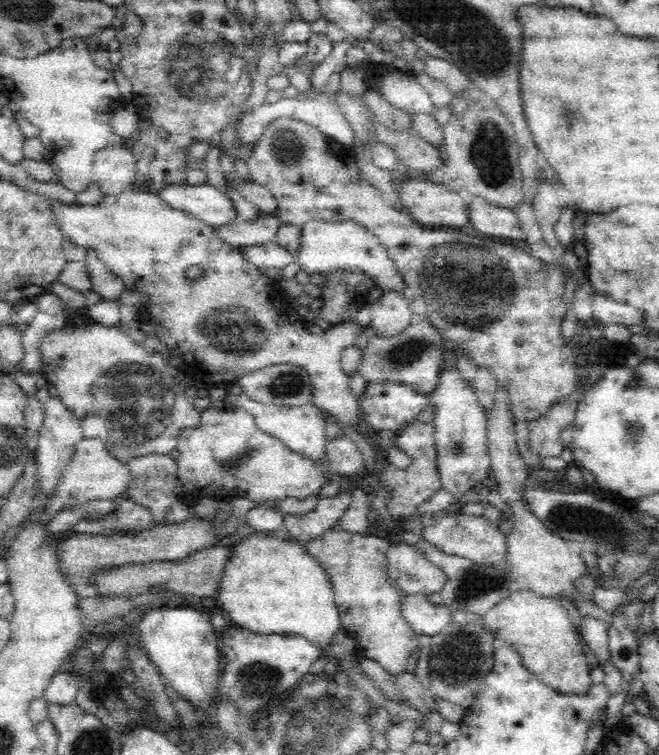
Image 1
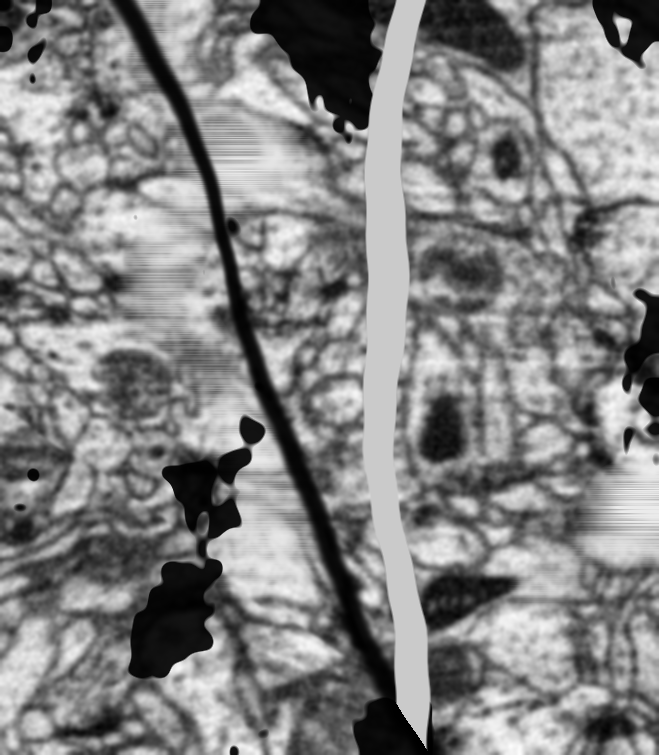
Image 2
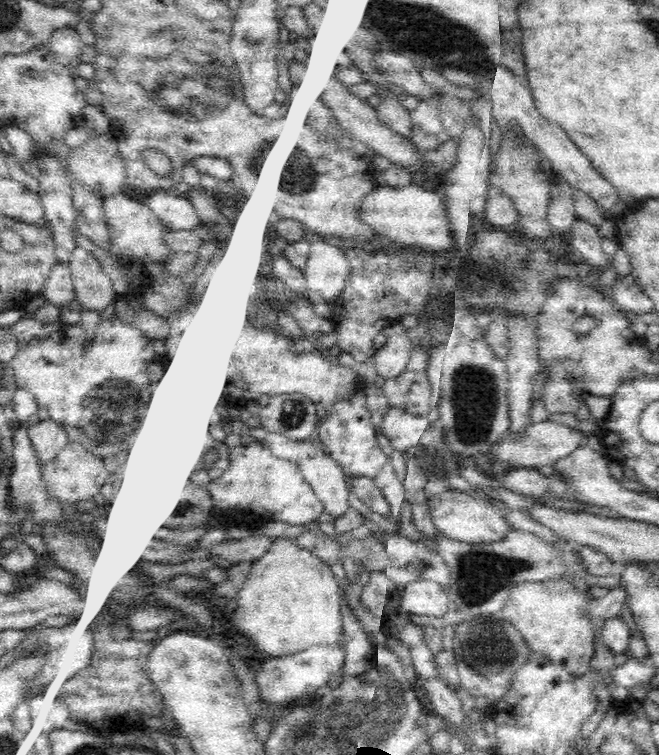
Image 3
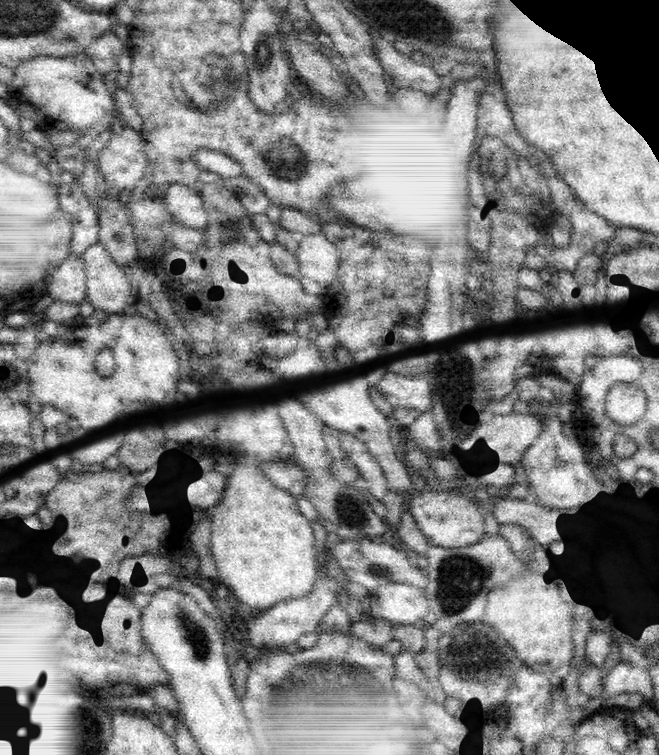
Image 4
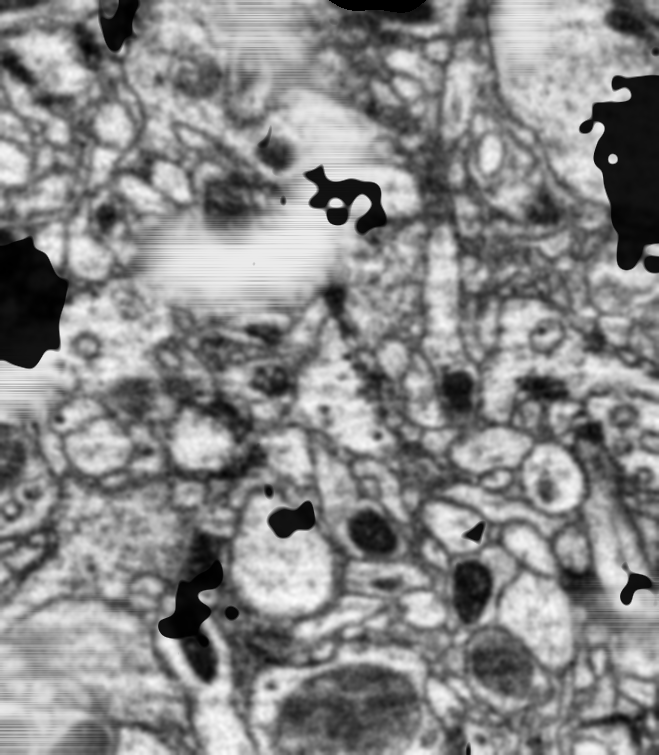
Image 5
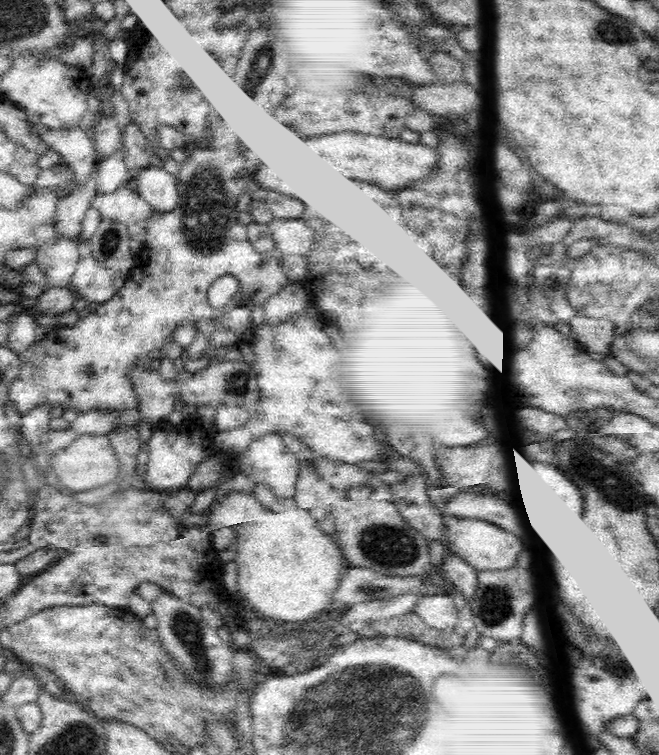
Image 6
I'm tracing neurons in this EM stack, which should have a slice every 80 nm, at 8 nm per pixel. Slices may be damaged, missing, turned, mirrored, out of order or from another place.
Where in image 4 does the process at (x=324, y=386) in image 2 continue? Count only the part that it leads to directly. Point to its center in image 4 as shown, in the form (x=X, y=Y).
(x=402, y=393)

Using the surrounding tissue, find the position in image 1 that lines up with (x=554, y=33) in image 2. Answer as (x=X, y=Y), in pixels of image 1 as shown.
(x=532, y=34)

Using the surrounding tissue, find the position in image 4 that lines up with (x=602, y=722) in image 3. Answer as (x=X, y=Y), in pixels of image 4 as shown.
(x=589, y=729)

